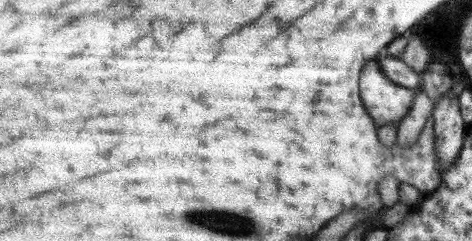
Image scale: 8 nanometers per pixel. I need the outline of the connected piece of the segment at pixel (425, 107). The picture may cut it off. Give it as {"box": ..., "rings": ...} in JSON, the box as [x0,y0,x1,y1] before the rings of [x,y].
{"box":[395,91,433,148],"rings":[[[419,91],[415,95],[409,114],[397,124],[395,148],[411,146],[419,139],[423,127],[427,124],[427,118],[432,116],[433,109],[433,100],[425,92]]]}

